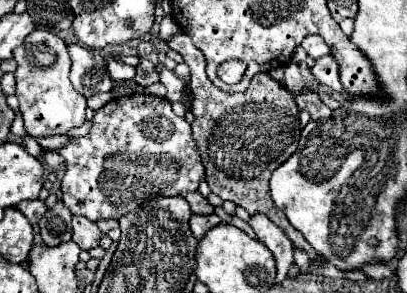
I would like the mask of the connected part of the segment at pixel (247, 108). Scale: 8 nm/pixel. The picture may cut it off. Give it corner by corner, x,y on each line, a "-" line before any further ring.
179,31
177,35
171,35
167,39
167,45
181,53
185,63
191,69
191,103
193,103
193,115
195,121
193,127
193,139
197,143
207,183
211,193
219,195
223,201
233,201
235,205
243,207
249,215
263,213
269,219
273,219
285,235
291,239
293,247
305,251
309,259
317,265
325,263
325,257
321,257
303,237
289,225
285,213
273,205
273,199
269,197
269,177
271,173
287,161
289,155
297,151
297,139
301,133
301,121
299,121
299,109
293,97
281,89
281,83
275,81
269,73
257,73
245,93
223,93
219,91
209,77
205,75
205,57
203,53
193,45
189,35
185,31

